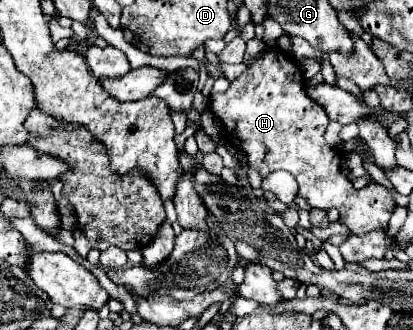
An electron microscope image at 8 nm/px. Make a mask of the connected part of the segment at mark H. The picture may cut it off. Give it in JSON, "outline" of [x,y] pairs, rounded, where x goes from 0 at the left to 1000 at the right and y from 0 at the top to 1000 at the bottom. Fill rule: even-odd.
{"outline":[[[671,145],[637,158],[545,279],[511,285],[506,327],[540,370],[554,430],[598,467],[603,497],[622,509],[632,533],[666,515],[705,521],[724,558],[719,588],[758,630],[816,630],[826,648],[821,673],[831,673],[850,709],[879,715],[937,691],[961,624],[956,606],[923,558],[898,552],[893,564],[860,576],[835,539],[826,521],[826,467],[782,418],[797,358],[772,315],[743,297],[734,224],[709,176]]]}

